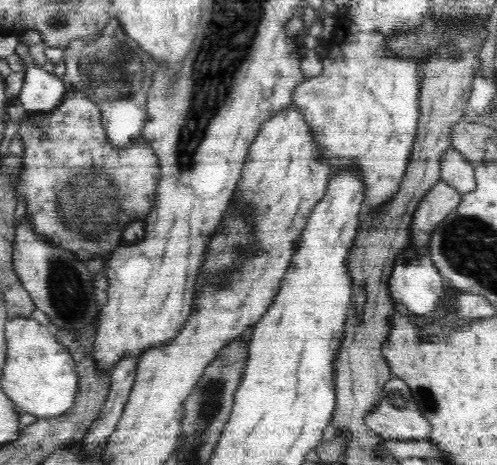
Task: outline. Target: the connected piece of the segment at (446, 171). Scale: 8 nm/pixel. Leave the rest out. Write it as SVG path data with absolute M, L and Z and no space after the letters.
M450 147L440 158L440 174L442 181L455 188L460 194L472 192L476 188L474 174L475 164L466 160L453 147Z

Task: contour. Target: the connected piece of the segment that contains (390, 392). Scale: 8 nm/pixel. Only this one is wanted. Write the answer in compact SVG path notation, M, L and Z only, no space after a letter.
M388 380L384 384L381 399L373 406L373 409L365 416L365 423L370 430L377 432L384 441L415 441L426 440L432 432L430 421L416 408L416 402L412 402L412 392L408 392L408 384L404 380Z

